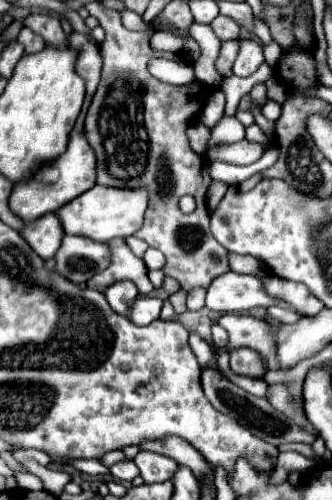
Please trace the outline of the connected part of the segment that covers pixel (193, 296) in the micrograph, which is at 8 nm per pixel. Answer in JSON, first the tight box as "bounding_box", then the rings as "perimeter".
{"bounding_box":[187,289,205,311],"perimeter":[[[193,289],[187,293],[187,309],[189,311],[199,311],[205,305],[205,291],[203,289]]]}

